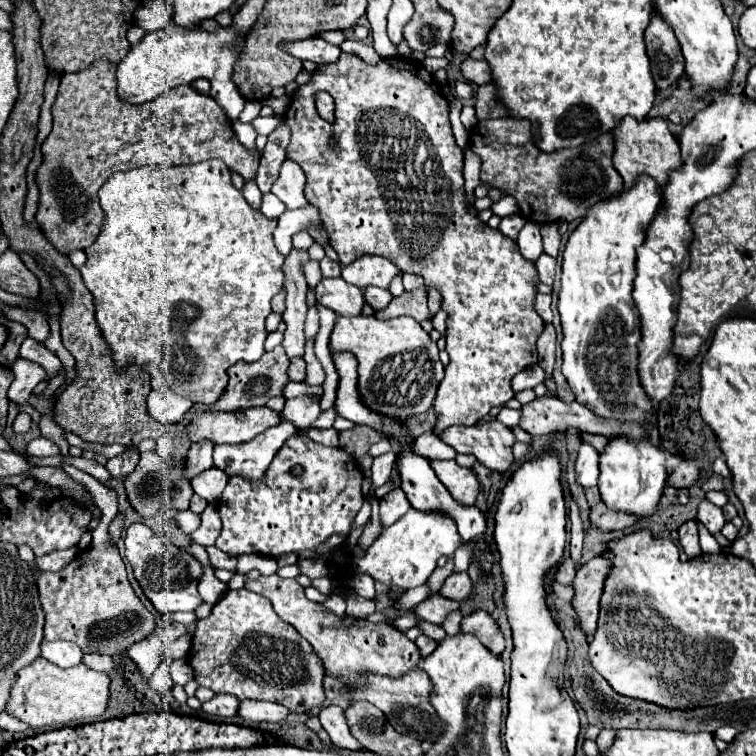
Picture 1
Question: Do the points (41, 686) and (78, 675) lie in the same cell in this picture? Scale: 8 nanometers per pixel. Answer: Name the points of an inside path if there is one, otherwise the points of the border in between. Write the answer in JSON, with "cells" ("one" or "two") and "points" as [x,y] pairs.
{"cells":"one","points":[[60,684]]}

